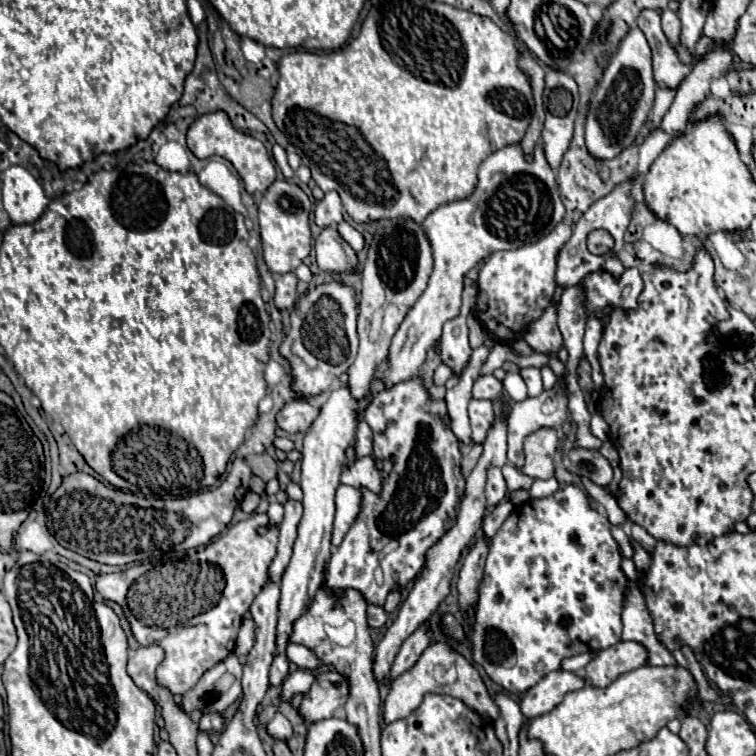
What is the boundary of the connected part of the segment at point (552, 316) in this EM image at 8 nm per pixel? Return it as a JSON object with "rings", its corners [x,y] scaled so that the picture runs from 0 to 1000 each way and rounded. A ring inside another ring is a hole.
{"rings":[[[743,381],[735,384],[733,389],[733,397],[730,402],[720,410],[720,415],[714,418],[714,423],[706,423],[698,434],[693,434],[690,439],[690,447],[704,458],[706,466],[714,466],[714,468],[722,468],[728,474],[728,487],[730,492],[735,495],[738,505],[743,503],[746,497],[746,479],[738,474],[738,466],[746,455],[743,444],[741,444],[741,437],[735,431],[735,410],[733,410],[733,399],[738,397],[738,392],[743,389]]]}

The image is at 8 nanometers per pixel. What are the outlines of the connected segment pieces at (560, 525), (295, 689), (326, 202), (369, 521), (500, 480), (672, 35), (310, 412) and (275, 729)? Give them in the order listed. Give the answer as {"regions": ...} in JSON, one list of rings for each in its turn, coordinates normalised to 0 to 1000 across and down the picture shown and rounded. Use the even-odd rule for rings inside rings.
{"regions":[[[[749,643],[749,646],[733,651],[725,659],[696,661],[693,667],[685,667],[680,672],[680,677],[669,685],[669,690],[661,696],[661,701],[651,712],[651,722],[648,722],[643,751],[640,751],[640,765],[635,770],[632,796],[627,799],[627,807],[624,807],[627,820],[616,828],[616,849],[619,849],[619,860],[624,865],[627,878],[632,878],[669,915],[696,915],[725,889],[741,886],[741,878],[743,878],[746,870],[754,870],[754,868],[762,868],[762,865],[770,865],[770,862],[799,860],[799,857],[820,849],[820,839],[823,839],[820,812],[823,812],[823,804],[825,804],[823,799],[825,799],[825,783],[828,783],[828,772],[831,772],[831,765],[825,762],[825,757],[820,751],[820,741],[823,741],[820,722],[807,706],[807,690],[804,690],[802,683],[796,683],[794,677],[788,677],[780,669],[780,661],[778,661],[778,653],[772,651],[772,646]]],[[[392,886],[392,889],[386,889],[378,897],[376,907],[373,907],[373,926],[381,929],[389,918],[399,918],[402,913],[407,913],[413,907],[413,902],[415,902],[413,889],[407,889],[407,886]]],[[[439,251],[434,254],[421,270],[418,270],[418,278],[415,278],[415,294],[423,299],[423,302],[431,302],[431,299],[444,299],[450,291],[452,291],[452,267],[450,267],[450,259]]],[[[556,497],[505,516],[497,526],[492,526],[489,537],[484,540],[481,556],[495,574],[492,603],[497,606],[497,616],[505,619],[511,608],[521,608],[521,616],[511,630],[503,653],[487,646],[476,646],[476,680],[455,709],[452,720],[439,728],[429,778],[447,786],[455,786],[466,778],[474,780],[487,799],[508,802],[516,783],[534,783],[540,770],[556,762],[556,757],[561,754],[563,730],[582,714],[582,709],[587,709],[587,704],[603,688],[603,675],[608,669],[608,661],[614,659],[616,630],[608,619],[608,582],[603,582],[601,571],[593,566],[593,545],[587,540],[587,529],[571,529]],[[519,714],[524,714],[526,722],[521,728],[511,728]]],[[[651,616],[646,619],[646,627],[643,627],[643,661],[646,661],[646,669],[656,669],[659,664],[669,661],[672,656],[672,646],[667,640],[667,630],[664,630],[664,622]]],[[[889,13],[876,16],[876,37],[889,63],[894,63],[894,58],[899,58],[899,24]]],[[[386,529],[386,532],[378,532],[376,540],[365,548],[365,561],[368,566],[384,574],[407,571],[418,550],[421,550],[421,540],[410,537],[405,529]]],[[[368,942],[362,947],[362,952],[354,958],[354,968],[362,974],[362,976],[370,976],[370,979],[381,979],[386,974],[386,960],[384,955]]]]}

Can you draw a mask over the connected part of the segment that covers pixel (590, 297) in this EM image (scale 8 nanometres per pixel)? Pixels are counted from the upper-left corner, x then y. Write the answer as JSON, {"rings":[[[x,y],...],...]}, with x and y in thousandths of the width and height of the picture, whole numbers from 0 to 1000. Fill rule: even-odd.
{"rings":[[[828,354],[817,368],[802,357],[780,360],[772,368],[775,386],[775,418],[786,418],[796,423],[802,418],[802,407],[820,410],[841,410],[844,392],[852,381],[849,365],[844,354]]]}

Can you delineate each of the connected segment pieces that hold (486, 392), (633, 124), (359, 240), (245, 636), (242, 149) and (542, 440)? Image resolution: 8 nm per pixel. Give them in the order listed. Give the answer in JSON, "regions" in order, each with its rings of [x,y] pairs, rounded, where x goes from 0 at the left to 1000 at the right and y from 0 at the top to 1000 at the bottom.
{"regions":[[[[651,495],[632,497],[632,503],[624,511],[624,526],[643,526],[653,529],[664,524],[664,505],[656,503]]],[[[839,34],[831,40],[815,74],[807,79],[804,90],[799,93],[786,132],[780,135],[778,143],[775,193],[783,206],[796,212],[812,209],[841,185],[844,175],[849,172],[852,161],[860,153],[865,138],[865,116],[868,114],[862,101],[860,61],[852,42],[847,42],[847,37]]],[[[450,294],[450,296],[444,299],[444,304],[450,307],[450,312],[452,312],[471,333],[476,333],[476,331],[481,328],[481,315],[479,315],[479,310],[476,310],[474,304],[468,304],[460,294]]],[[[323,820],[320,831],[317,831],[317,839],[315,839],[315,847],[312,847],[310,862],[315,868],[328,865],[333,854],[336,854],[336,825],[333,825],[333,820]]],[[[275,148],[270,153],[262,153],[249,169],[246,188],[249,188],[249,196],[254,198],[254,204],[265,212],[278,209],[278,206],[294,206],[294,209],[304,212],[307,220],[312,222],[312,228],[317,230],[323,249],[331,259],[349,257],[360,246],[360,241],[365,238],[365,222],[354,206],[352,193],[344,185],[333,183],[331,177],[317,175],[307,164],[307,159],[302,159],[299,148]]],[[[714,566],[696,577],[693,582],[693,624],[701,632],[730,632],[733,630],[733,608],[738,606],[738,574],[730,566]]]]}

